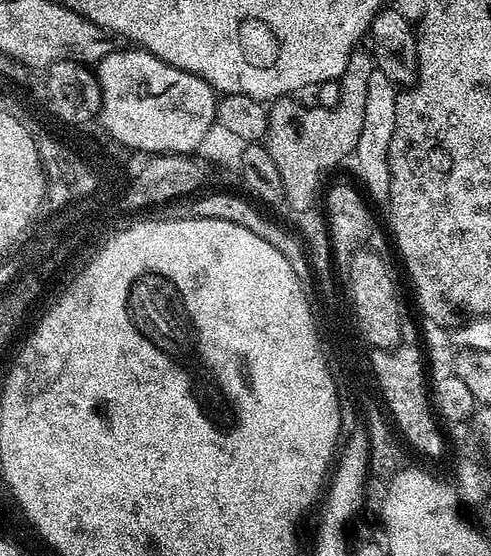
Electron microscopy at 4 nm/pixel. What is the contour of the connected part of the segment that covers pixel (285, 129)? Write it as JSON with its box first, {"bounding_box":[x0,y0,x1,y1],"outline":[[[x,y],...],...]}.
{"bounding_box":[264,48,375,205],"outline":[[[359,48],[351,54],[348,68],[343,72],[340,79],[342,91],[340,92],[340,100],[337,106],[324,108],[317,104],[311,104],[310,107],[306,107],[301,106],[298,102],[294,102],[298,100],[278,100],[269,107],[270,127],[266,129],[264,145],[280,174],[287,203],[294,203],[296,205],[312,205],[317,203],[324,187],[327,185],[326,177],[349,154],[351,157],[357,151],[360,131],[364,128],[364,104],[368,104],[368,84],[375,69],[373,54],[370,53],[369,49]]]}

